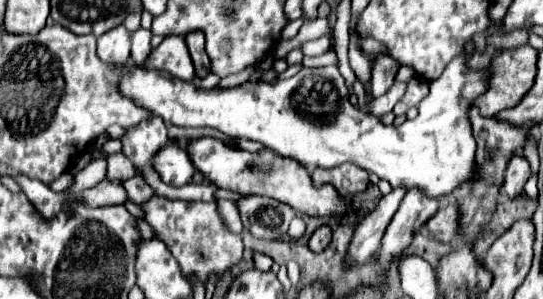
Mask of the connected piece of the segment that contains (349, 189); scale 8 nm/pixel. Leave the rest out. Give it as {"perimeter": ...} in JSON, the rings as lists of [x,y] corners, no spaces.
{"perimeter":[[[345,163],[343,167],[335,169],[315,169],[311,173],[311,179],[315,179],[315,187],[331,183],[339,191],[339,195],[343,195],[343,199],[353,199],[369,185],[369,173],[361,167],[355,167],[355,163]]]}

